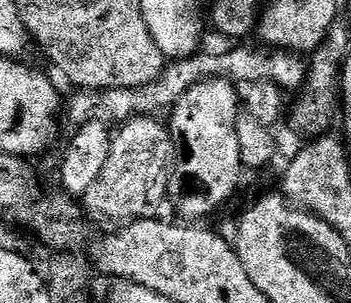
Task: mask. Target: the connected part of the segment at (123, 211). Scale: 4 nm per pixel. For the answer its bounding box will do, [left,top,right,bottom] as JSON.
[82,116,174,224]

